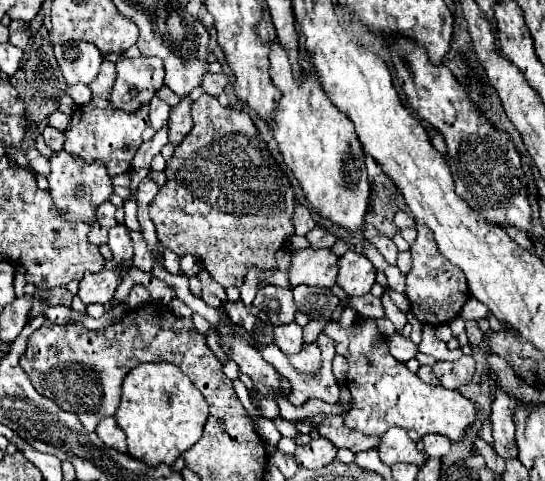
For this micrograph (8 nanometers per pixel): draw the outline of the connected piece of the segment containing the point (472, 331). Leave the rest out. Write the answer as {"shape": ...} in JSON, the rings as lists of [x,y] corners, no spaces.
{"shape":[[[467,321],[467,323],[465,323],[465,333],[467,333],[471,345],[479,345],[481,339],[483,339],[483,331],[479,329],[477,321]]]}

